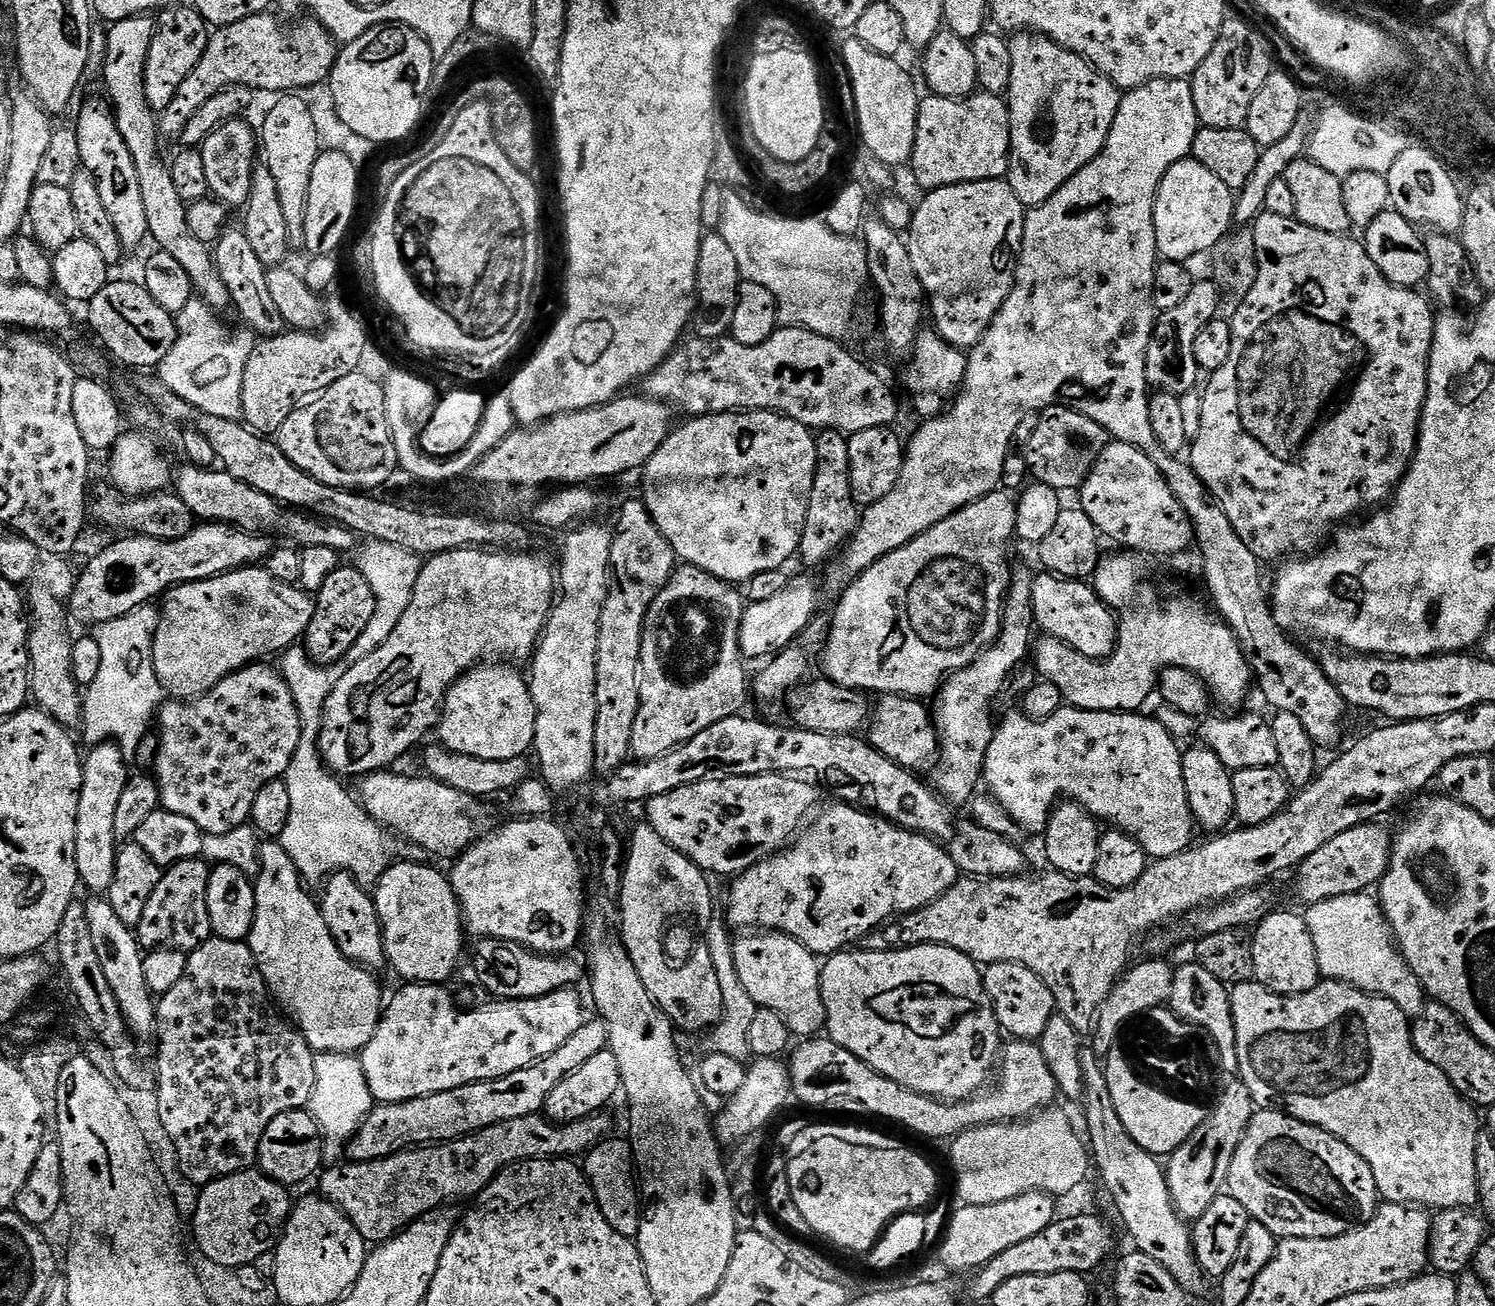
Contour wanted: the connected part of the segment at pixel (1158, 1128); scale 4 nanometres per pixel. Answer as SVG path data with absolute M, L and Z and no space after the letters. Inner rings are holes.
M1107 1056L1104 1070L1110 1082L1110 1094L1114 1098L1114 1106L1118 1109L1118 1118L1130 1130L1130 1138L1142 1146L1142 1150L1152 1153L1157 1158L1167 1158L1172 1155L1198 1126L1202 1126L1206 1112L1198 1105L1188 1100L1179 1100L1176 1096L1167 1096L1159 1092L1159 1087L1153 1086L1149 1081L1139 1080L1130 1075L1130 1069L1124 1068L1124 1060L1120 1056Z

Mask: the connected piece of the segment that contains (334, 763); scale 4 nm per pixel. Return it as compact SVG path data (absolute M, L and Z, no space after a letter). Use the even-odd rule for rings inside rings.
M459 548L450 550L446 554L427 557L423 561L418 582L414 586L414 594L407 597L404 612L398 615L398 626L390 633L390 638L374 650L374 654L366 654L366 658L349 663L341 671L339 680L332 685L332 693L324 707L324 721L320 727L320 758L324 761L327 771L337 777L356 776L363 778L370 772L378 772L387 769L399 756L404 756L428 731L435 729L440 723L442 709L444 706L444 695L452 689L452 683L460 676L466 675L472 668L481 662L516 662L512 660L527 661L536 651L536 645L540 643L544 635L544 626L548 622L554 607L554 589L558 580L554 575L554 568L547 564L540 556L531 556L528 550L485 550L482 548Z

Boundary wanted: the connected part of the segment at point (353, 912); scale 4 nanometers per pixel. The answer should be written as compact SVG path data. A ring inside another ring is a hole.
M336 872L323 885L324 897L319 897L320 913L342 954L362 968L377 970L385 967L384 935L376 913L376 902L360 889L361 881L348 872Z

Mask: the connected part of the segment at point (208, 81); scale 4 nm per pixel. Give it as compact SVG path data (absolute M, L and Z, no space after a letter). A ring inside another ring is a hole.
M261 14L242 18L242 22L227 24L225 28L216 28L208 37L206 54L202 54L198 66L190 70L186 82L178 86L174 102L159 113L161 137L179 137L190 118L194 118L194 114L198 114L198 110L223 88L239 86L257 93L296 94L304 90L300 88L323 85L336 65L338 45L315 18L304 19L297 19L293 28L283 28L279 15Z

